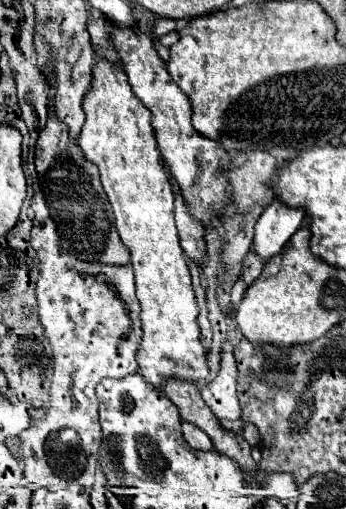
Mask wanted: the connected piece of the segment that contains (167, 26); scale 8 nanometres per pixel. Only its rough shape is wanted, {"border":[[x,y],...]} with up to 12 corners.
{"border":[[156,18],[152,34],[164,36],[172,32],[176,20],[168,18]]}

